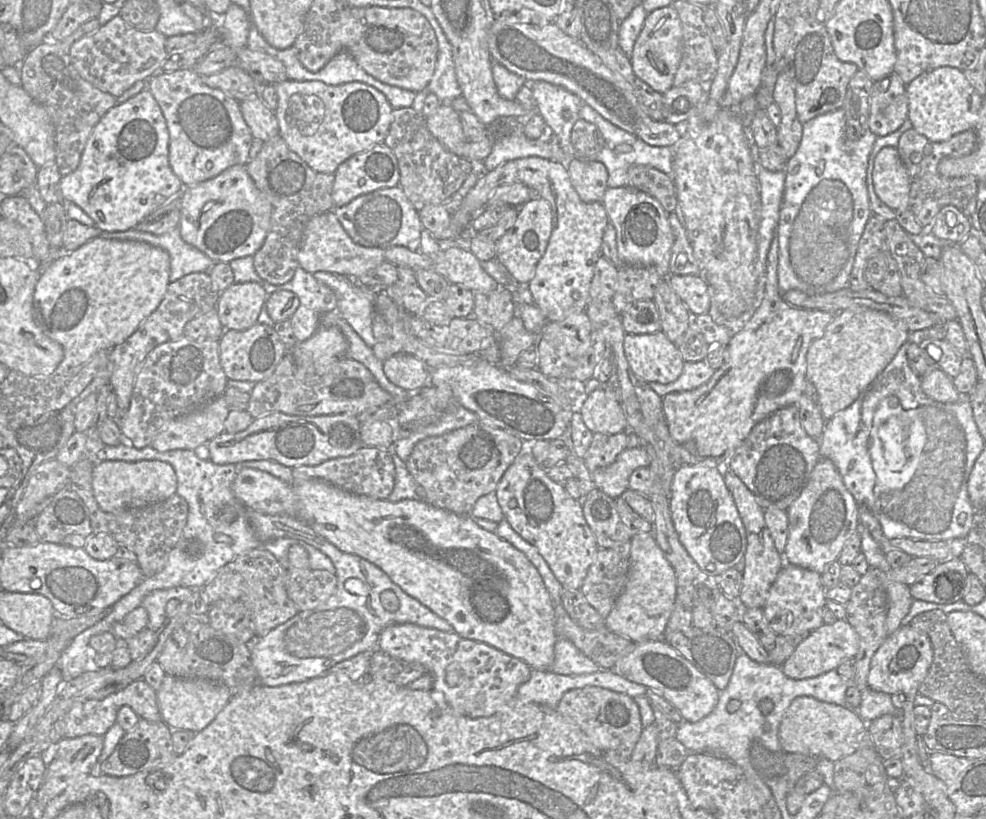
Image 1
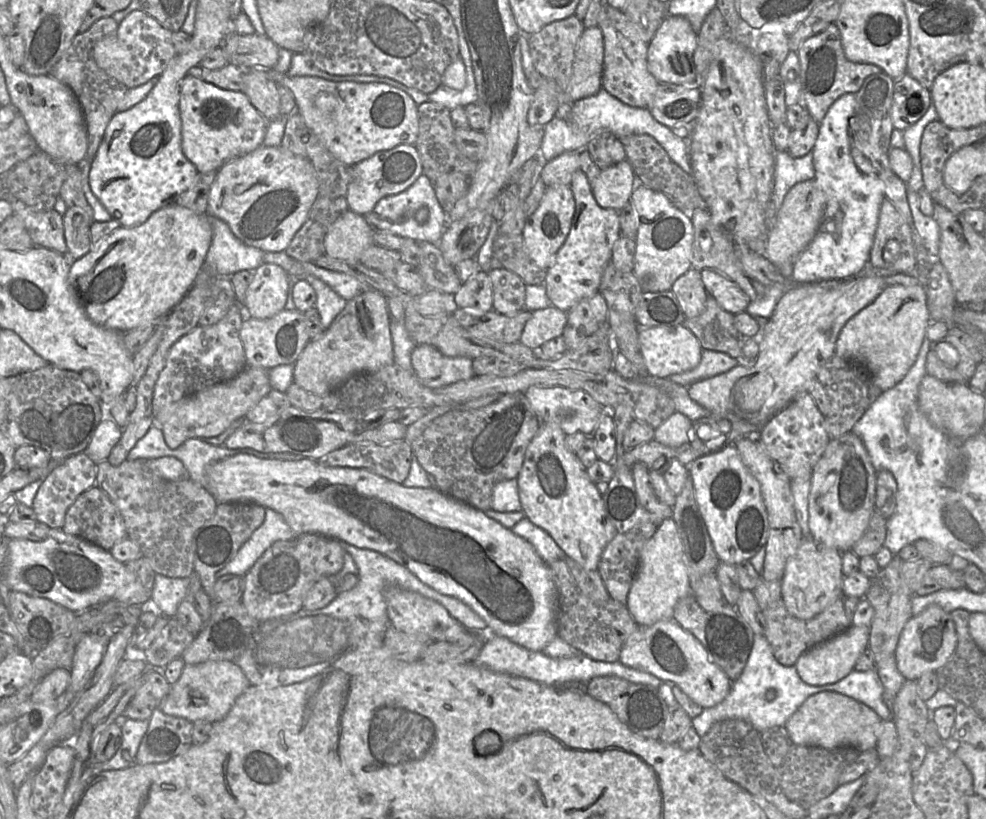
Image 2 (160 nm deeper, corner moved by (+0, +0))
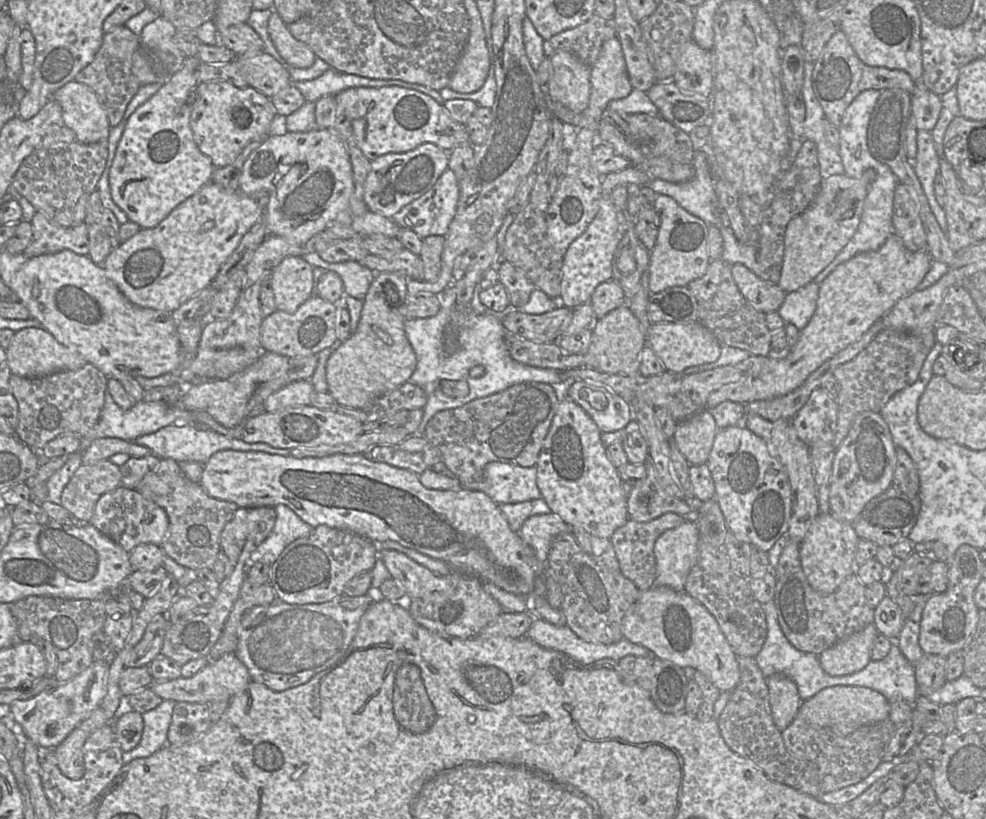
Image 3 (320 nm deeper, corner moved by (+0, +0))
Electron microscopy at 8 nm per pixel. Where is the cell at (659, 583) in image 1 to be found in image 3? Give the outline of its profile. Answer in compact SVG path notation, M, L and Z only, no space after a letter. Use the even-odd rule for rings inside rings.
M686 519L680 526L662 533L655 542L655 587L684 590L691 569L698 559L698 529Z

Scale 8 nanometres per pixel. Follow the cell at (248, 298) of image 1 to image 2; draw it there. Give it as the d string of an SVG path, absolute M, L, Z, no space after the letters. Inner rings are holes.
M263 263L254 270L242 307L246 317L266 319L291 307L292 279L279 265Z

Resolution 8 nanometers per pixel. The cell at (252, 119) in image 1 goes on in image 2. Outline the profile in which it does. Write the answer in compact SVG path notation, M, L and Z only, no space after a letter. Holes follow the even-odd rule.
M251 69L244 73L244 93L268 121L282 117L278 85L269 77L269 69Z

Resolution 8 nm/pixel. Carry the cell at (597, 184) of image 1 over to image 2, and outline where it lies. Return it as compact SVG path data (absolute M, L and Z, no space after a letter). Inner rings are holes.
M626 160L596 171L590 182L598 205L618 211L629 204L631 194L637 184L633 168Z

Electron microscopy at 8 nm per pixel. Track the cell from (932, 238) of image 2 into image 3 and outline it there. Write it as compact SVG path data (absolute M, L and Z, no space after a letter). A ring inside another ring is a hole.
M918 130L917 154L911 160L921 188L929 206L942 230L946 233L947 224L943 207L937 202L934 193L934 180L940 170L940 157L930 131Z

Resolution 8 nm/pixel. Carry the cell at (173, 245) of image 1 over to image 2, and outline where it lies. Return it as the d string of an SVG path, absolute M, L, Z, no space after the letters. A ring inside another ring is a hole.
M210 218L212 241L202 270L214 276L231 276L241 270L255 270L264 263L267 252L238 240L228 225L220 219Z

